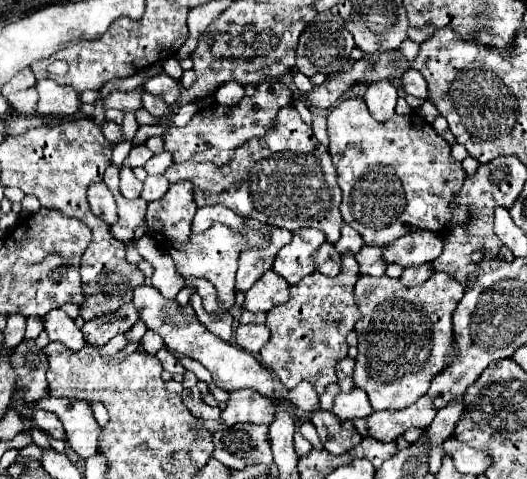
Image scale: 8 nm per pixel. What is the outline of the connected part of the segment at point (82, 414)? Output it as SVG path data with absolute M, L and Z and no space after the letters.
M43 397L35 403L29 403L29 407L55 413L65 427L67 443L75 449L79 457L87 459L99 451L101 427L97 425L91 413L91 407L87 403L57 399L57 397Z

